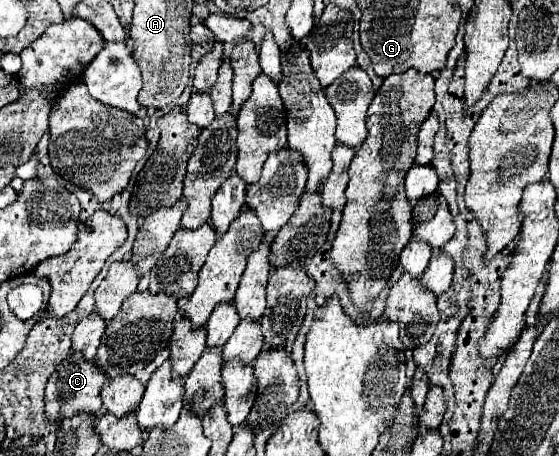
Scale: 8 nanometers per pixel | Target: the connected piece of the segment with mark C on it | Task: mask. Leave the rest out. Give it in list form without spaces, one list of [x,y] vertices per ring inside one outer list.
[[[68,354],[66,360],[58,364],[54,374],[50,376],[46,384],[46,420],[48,422],[62,422],[64,418],[70,418],[74,414],[92,414],[94,420],[100,420],[102,416],[102,402],[100,402],[100,390],[104,386],[106,378],[100,372],[100,368],[94,362],[84,360],[80,354]]]

